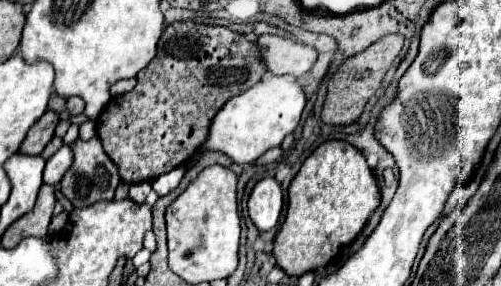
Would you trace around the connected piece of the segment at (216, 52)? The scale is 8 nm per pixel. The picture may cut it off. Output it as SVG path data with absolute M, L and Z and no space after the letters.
M198 22L166 26L156 58L138 72L134 90L112 98L96 120L102 146L118 166L122 180L150 182L188 162L206 140L216 112L232 96L254 86L264 72L256 44L244 34Z

